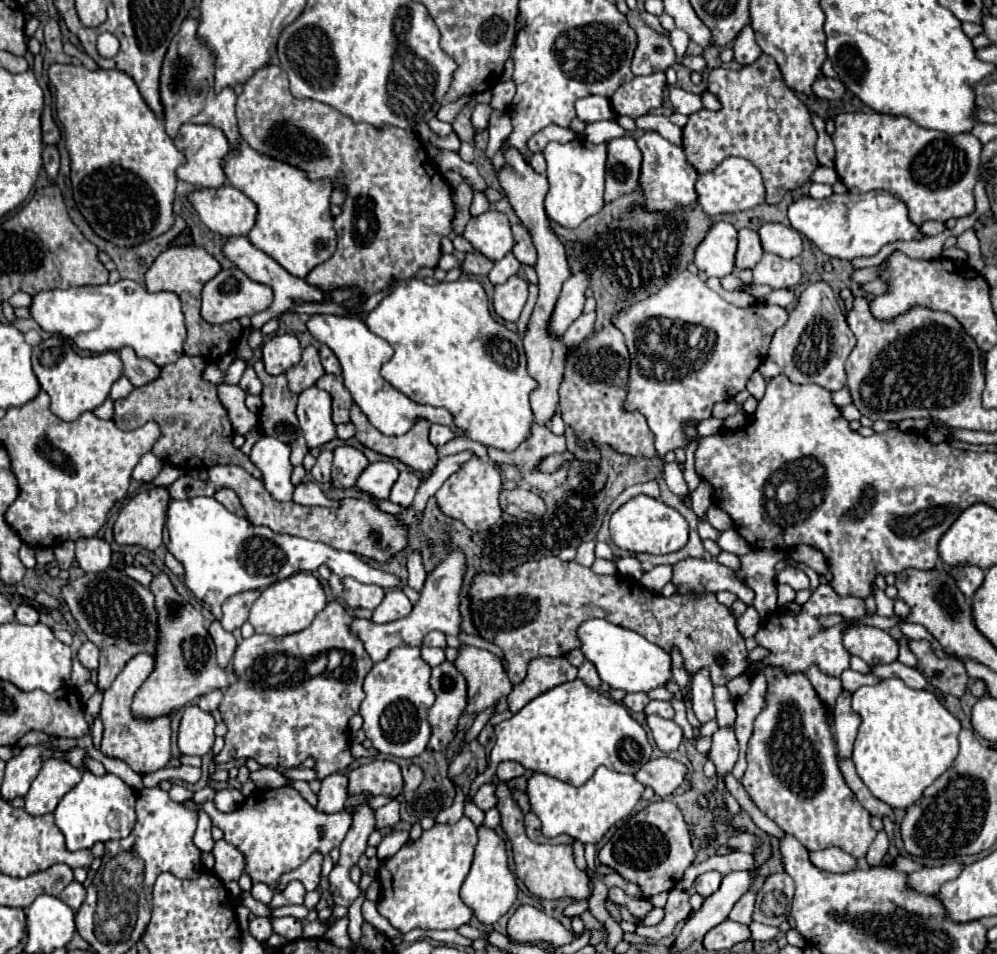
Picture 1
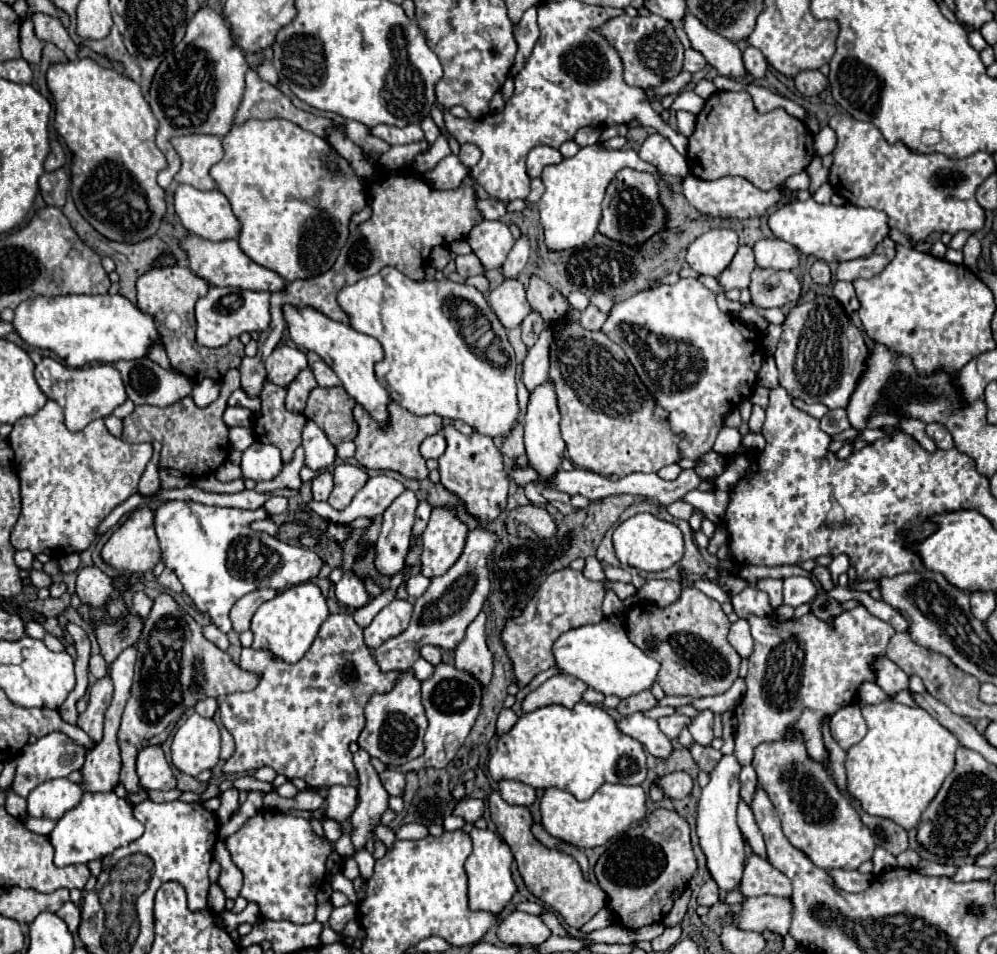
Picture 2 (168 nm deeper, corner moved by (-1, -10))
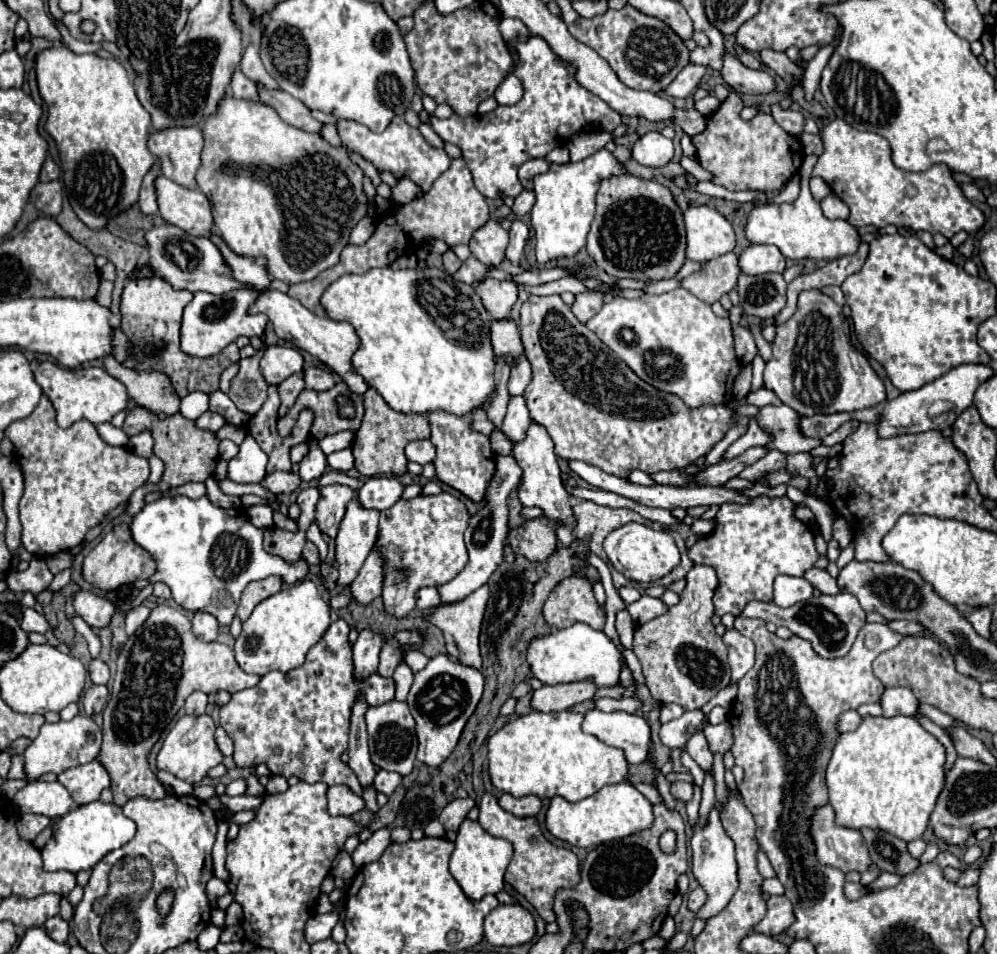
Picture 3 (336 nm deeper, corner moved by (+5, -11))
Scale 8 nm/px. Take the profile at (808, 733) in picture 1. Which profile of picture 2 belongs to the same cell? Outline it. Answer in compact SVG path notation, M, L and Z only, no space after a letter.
M788 736L778 742L760 744L756 748L752 766L758 774L758 786L768 792L774 808L778 810L786 838L818 868L856 870L862 862L872 858L876 846L870 830L862 824L850 800L840 794L826 768L808 758L800 738Z

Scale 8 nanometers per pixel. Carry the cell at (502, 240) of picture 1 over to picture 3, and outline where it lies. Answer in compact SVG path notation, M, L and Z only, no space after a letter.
M490 219L486 225L474 231L468 245L472 255L480 263L488 267L498 267L504 259L504 251L508 245L508 231L504 231L498 221Z

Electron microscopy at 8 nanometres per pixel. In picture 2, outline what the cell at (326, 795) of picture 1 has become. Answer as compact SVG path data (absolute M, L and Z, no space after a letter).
M334 786L328 790L328 798L326 798L326 814L336 820L342 822L346 818L352 816L356 804L358 804L358 790L352 786Z

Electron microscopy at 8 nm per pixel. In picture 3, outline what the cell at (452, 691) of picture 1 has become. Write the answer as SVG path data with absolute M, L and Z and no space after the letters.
M438 655L414 675L414 683L408 693L408 707L416 719L418 735L418 761L428 767L440 767L446 757L458 745L462 729L482 699L484 677L480 671L466 667L448 655Z

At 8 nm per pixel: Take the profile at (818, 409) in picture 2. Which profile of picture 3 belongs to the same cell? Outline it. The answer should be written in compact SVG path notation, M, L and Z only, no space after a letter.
M762 385L758 391L750 391L746 395L746 403L748 405L764 407L764 405L780 405L780 399L776 397L776 393L772 389L768 389L766 385Z

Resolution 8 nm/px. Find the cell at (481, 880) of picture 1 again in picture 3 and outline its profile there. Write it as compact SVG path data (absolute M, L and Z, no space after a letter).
M466 819L456 837L456 849L450 857L450 873L462 887L468 899L480 901L484 895L496 895L504 889L504 873L512 859L512 845L504 839L492 837L476 821Z

